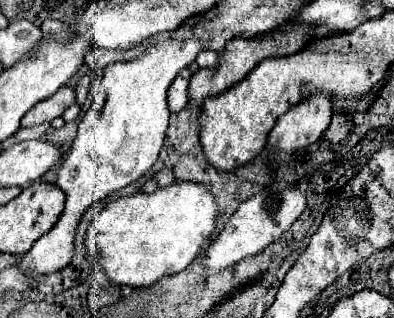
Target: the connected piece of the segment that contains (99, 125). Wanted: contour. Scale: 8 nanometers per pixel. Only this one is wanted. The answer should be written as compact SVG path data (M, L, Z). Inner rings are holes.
M159 36L137 60L115 62L105 68L93 104L85 120L79 124L77 140L67 148L57 172L55 186L65 192L65 208L55 228L47 236L41 236L25 256L19 256L17 266L21 270L29 276L51 274L71 264L75 254L75 230L83 212L93 202L135 182L155 164L169 126L167 88L179 70L187 68L201 50L207 50L203 40L189 38L183 42L179 38Z

